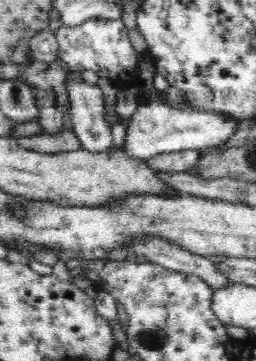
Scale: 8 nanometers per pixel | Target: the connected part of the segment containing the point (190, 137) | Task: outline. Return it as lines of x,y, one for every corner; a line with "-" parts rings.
155,98
154,101
143,100
128,120
122,149
129,158
145,160
161,153
207,149
224,144
237,130
239,118
201,109
181,110
171,107
166,100

